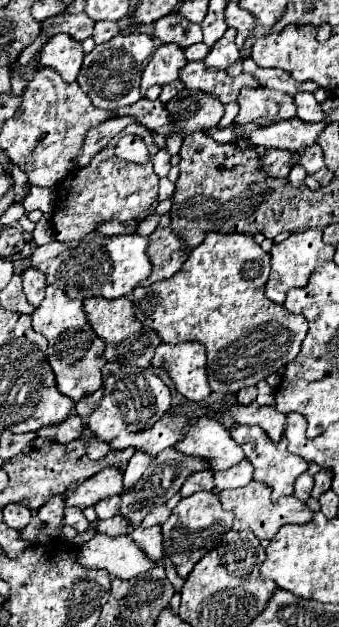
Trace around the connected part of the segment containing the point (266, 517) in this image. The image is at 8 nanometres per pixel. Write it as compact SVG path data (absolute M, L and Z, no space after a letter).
M249 482L243 488L235 488L235 490L223 490L219 494L219 500L223 504L225 510L235 512L235 522L233 522L233 530L251 530L259 540L263 538L273 538L277 534L277 530L285 524L305 524L313 520L313 512L307 508L305 502L301 502L295 496L285 496L279 498L277 502L271 502L271 488L267 488L267 484L263 482Z

